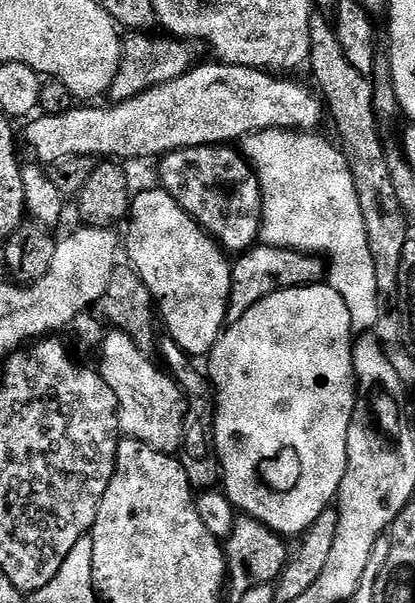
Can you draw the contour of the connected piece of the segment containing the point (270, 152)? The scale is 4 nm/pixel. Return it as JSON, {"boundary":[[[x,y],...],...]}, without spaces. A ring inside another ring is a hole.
{"boundary":[[[264,129],[244,138],[243,156],[253,167],[261,184],[261,232],[260,240],[266,245],[297,249],[300,253],[326,255],[330,253],[339,268],[361,268],[361,281],[332,282],[333,289],[339,291],[347,311],[351,315],[354,330],[373,331],[383,315],[382,294],[377,292],[375,263],[371,259],[371,247],[367,243],[367,231],[363,223],[363,211],[359,211],[359,195],[355,195],[355,183],[351,179],[349,164],[344,152],[336,144],[324,141],[313,131],[296,129]]]}

